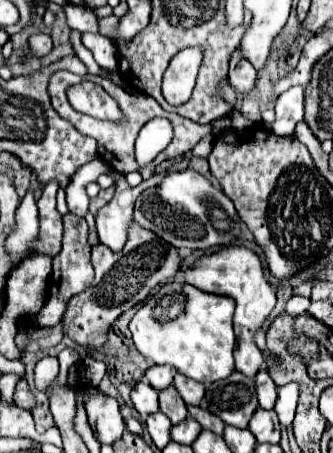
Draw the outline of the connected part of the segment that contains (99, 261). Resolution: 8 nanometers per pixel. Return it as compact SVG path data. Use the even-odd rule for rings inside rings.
M135 222L129 230L129 240L121 252L113 254L107 246L97 244L93 246L91 262L95 266L95 280L89 290L71 298L63 316L63 328L65 334L77 344L99 350L107 340L107 330L113 320L119 318L125 310L141 304L153 286L165 284L177 272L181 256L177 254L177 248Z

